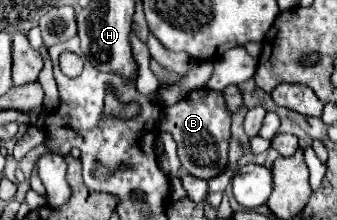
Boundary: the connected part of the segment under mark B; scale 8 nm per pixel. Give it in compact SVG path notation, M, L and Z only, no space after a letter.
M196 89L188 93L182 101L164 109L158 131L170 133L174 137L180 163L190 175L210 181L226 169L230 145L230 117L228 113L224 113L224 97L220 91Z

